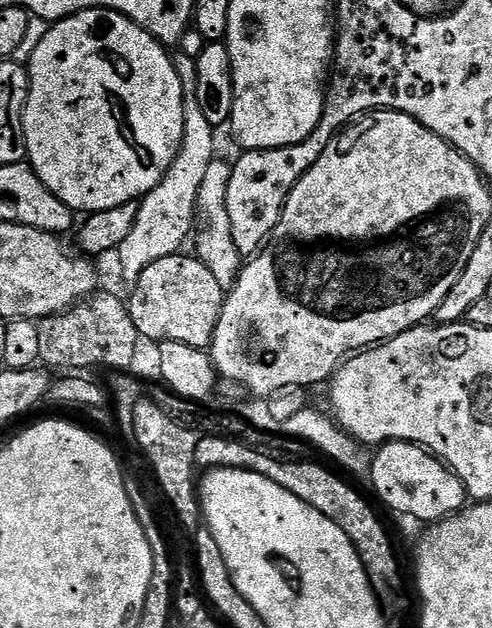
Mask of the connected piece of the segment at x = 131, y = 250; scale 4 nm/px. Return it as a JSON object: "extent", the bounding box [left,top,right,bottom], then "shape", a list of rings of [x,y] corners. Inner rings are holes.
{"extent":[118,51,217,287],"shape":[[[175,51],[172,63],[182,82],[183,92],[183,140],[174,164],[155,189],[139,201],[138,219],[133,231],[122,242],[118,251],[121,254],[120,277],[125,287],[136,286],[142,272],[157,260],[179,253],[195,227],[197,198],[205,179],[207,169],[216,158],[217,131],[203,115],[198,101],[198,68],[195,58]]]}

